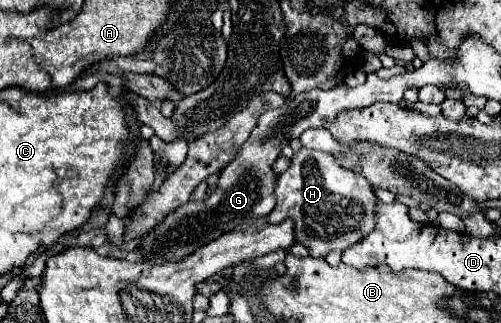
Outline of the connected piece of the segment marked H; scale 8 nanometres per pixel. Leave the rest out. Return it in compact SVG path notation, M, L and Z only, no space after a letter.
M301 147L291 165L277 179L275 187L277 205L267 217L269 223L281 223L287 217L295 221L297 243L309 247L311 257L325 257L329 251L347 247L361 241L375 227L377 197L369 181L349 169L343 169L333 155Z

